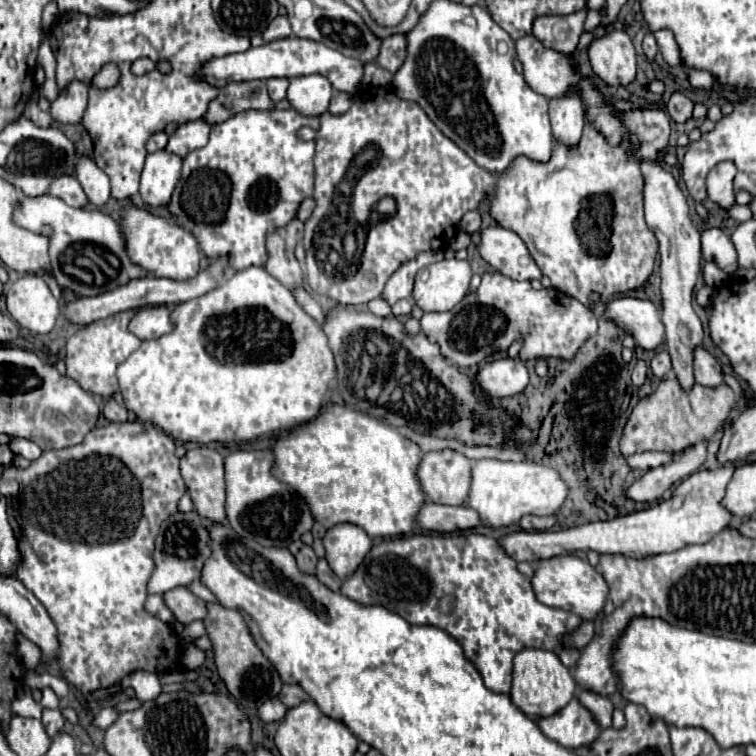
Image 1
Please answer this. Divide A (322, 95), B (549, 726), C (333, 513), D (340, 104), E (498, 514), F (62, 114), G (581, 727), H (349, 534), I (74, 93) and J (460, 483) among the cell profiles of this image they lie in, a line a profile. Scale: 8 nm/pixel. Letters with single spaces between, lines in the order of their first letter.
A
B G
C
D
E
F I
H
J

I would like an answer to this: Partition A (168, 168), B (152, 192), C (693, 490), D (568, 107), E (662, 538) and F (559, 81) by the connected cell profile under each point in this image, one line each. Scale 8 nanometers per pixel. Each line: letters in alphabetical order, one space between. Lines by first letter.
A B
C E
D
F

